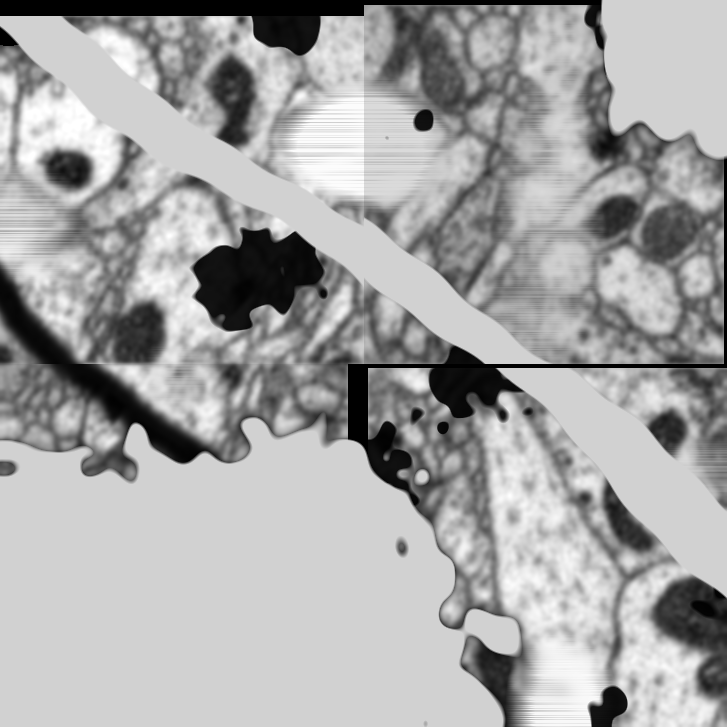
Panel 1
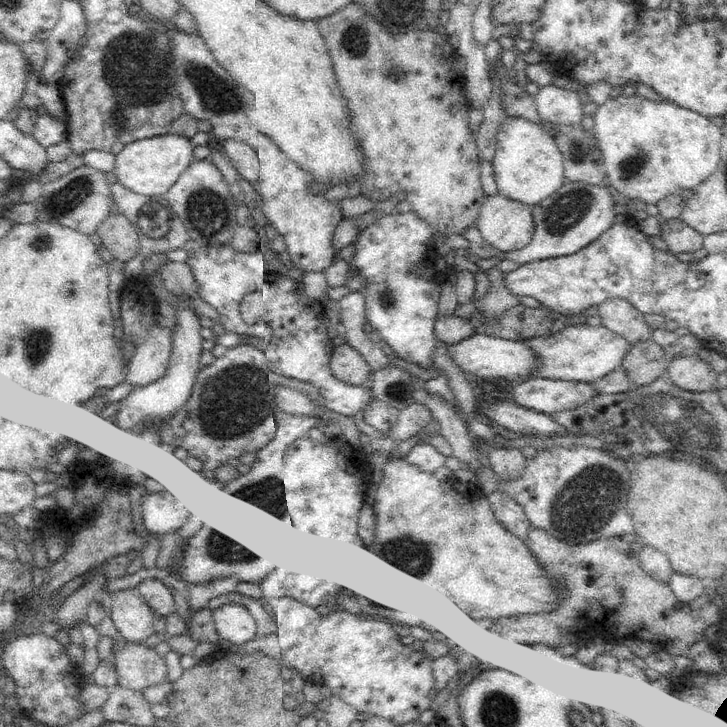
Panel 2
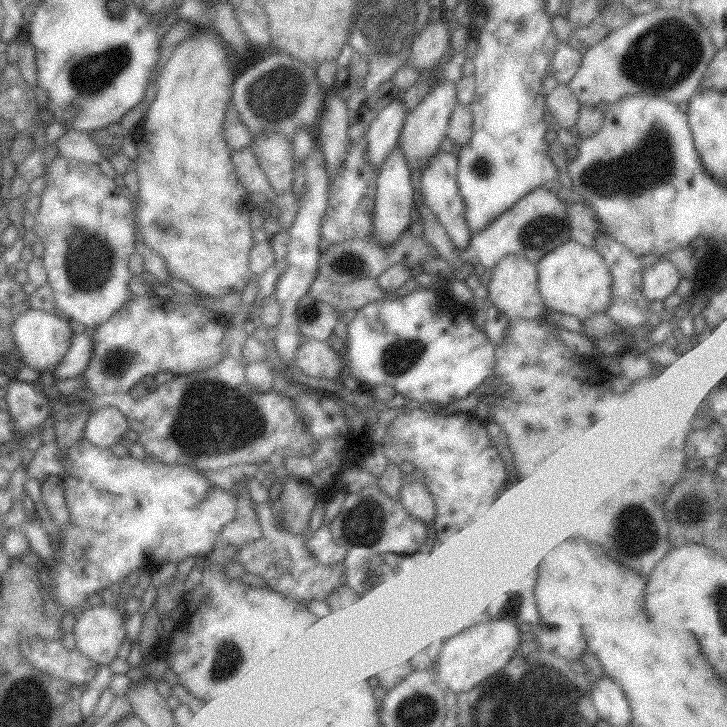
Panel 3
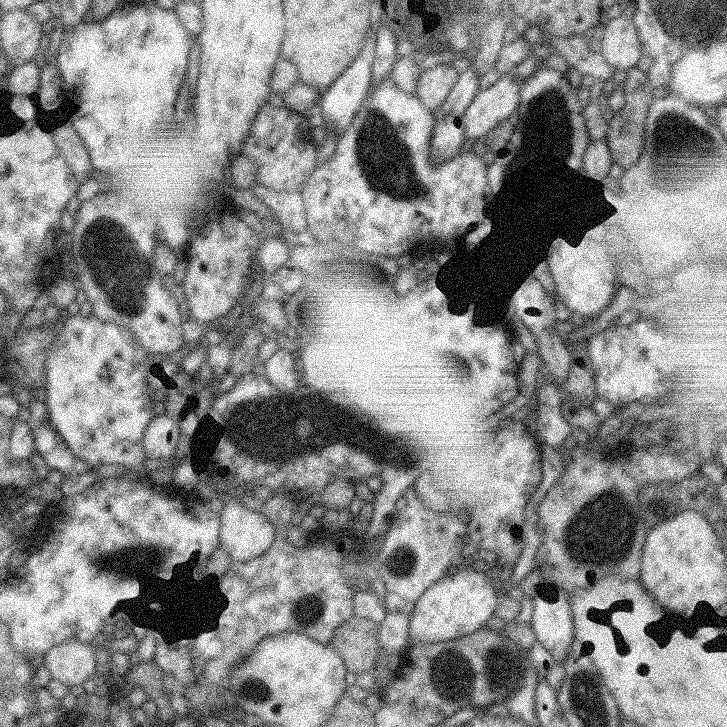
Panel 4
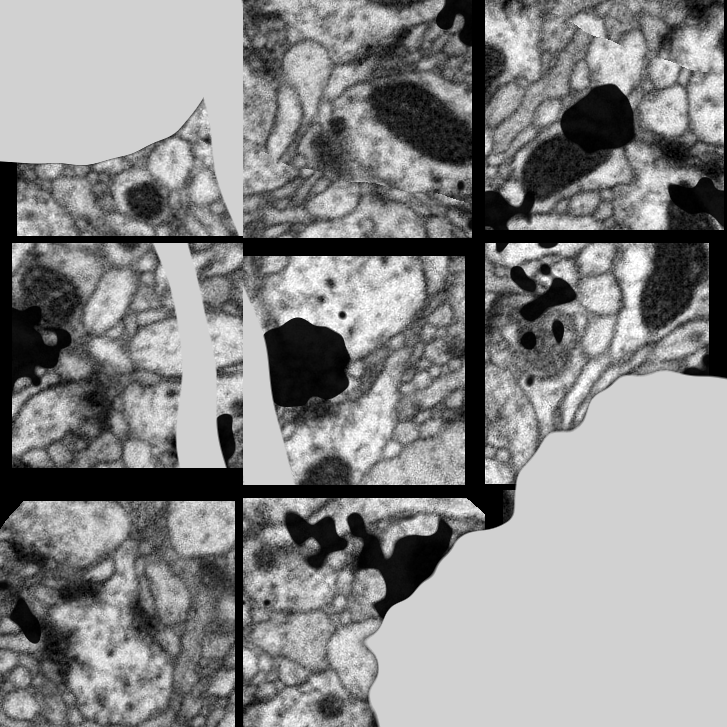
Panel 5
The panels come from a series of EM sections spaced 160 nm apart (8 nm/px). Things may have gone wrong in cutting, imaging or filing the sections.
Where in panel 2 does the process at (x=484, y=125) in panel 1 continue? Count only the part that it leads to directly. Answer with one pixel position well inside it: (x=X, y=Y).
(x=645, y=362)

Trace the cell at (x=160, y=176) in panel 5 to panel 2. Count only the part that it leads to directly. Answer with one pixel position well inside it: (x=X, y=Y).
(x=346, y=367)

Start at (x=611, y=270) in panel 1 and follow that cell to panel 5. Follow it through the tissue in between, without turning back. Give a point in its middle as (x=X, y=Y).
(x=616, y=62)

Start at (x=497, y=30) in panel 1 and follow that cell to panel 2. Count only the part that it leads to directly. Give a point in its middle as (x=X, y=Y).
(x=690, y=374)

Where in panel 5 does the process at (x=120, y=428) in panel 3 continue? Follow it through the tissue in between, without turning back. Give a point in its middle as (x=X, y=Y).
(x=338, y=200)

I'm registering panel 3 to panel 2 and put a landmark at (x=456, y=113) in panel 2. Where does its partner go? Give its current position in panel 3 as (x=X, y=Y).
(x=594, y=366)

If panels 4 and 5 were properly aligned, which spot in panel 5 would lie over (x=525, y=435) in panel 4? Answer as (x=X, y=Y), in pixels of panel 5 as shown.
(x=26, y=426)

